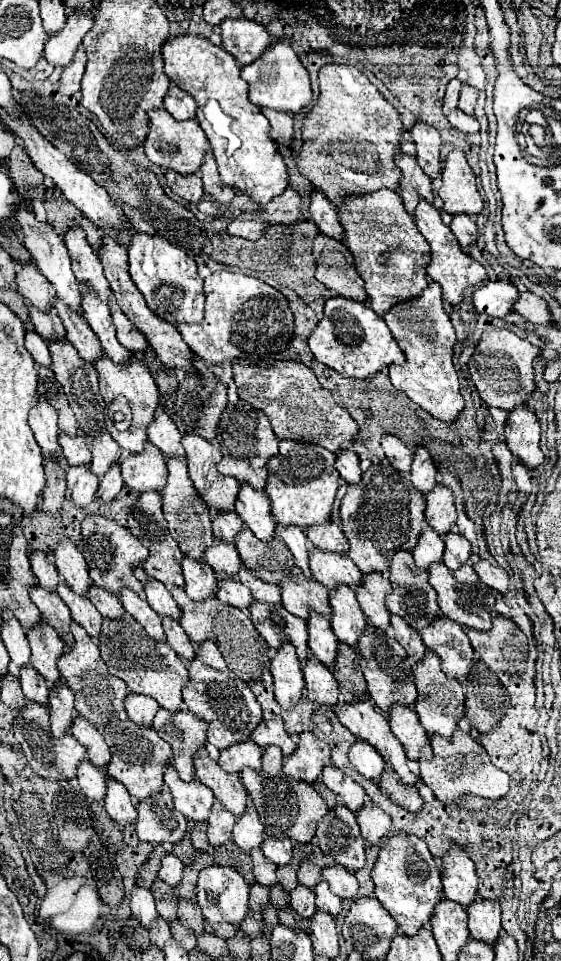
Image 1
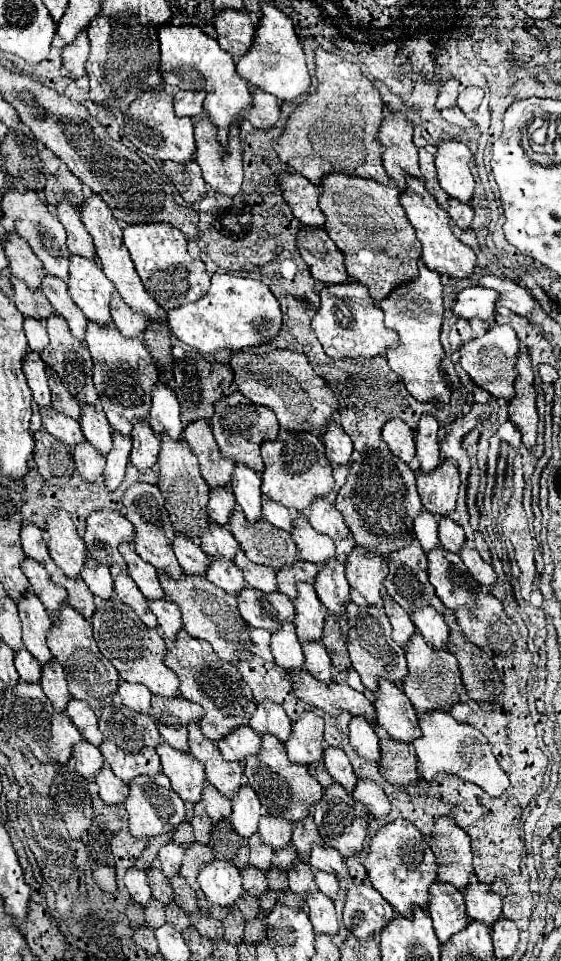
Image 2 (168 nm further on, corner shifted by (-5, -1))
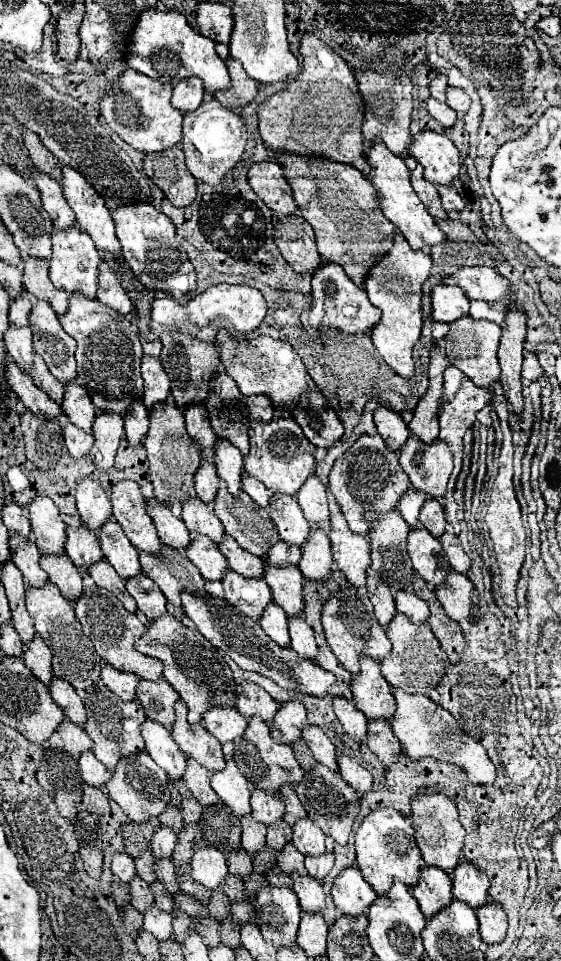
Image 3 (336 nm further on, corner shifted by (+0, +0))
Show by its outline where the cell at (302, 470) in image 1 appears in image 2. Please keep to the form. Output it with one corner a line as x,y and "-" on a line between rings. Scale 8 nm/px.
281,430
277,442
265,442
261,446
265,472
261,474
263,498
283,504
285,508
305,514
317,498
327,498
335,488
333,466
325,458
325,444
311,432
287,432

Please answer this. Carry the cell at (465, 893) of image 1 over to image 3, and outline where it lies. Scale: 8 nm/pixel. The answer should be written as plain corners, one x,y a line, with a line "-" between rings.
418,793
412,797
410,805
412,805
410,819
416,831
416,843
420,847
422,859
426,861
426,865
436,865
450,873
462,857
462,841
466,835
462,823
458,821
456,803
442,793

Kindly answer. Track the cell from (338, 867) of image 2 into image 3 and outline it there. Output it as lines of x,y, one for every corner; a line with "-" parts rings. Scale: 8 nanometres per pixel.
298,819
292,825
292,845
304,853
304,855
320,855
320,851
326,851
324,845
324,833
312,819

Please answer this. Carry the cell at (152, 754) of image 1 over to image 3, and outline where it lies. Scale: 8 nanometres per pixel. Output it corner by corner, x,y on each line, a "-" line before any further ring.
96,683
96,687
90,687
90,689
78,689
78,695
82,697
82,701
86,705
88,721
84,725
84,731
94,741
92,753
96,755
98,761
102,761
106,767
114,769
116,763
124,755
144,751
144,741
140,739
140,723
146,719
146,715
136,701
132,701
132,703
120,701
120,697
110,693
102,683

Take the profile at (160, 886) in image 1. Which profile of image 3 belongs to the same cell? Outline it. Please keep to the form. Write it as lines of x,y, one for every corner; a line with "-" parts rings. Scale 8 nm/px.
142,851
136,859
136,873
148,881
148,883
154,883
156,881
156,859
150,851

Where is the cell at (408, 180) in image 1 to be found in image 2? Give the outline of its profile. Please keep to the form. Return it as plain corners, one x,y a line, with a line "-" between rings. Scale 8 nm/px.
387,114
379,128
379,140
385,144
383,166
399,190
407,186
407,176
423,180
419,170
417,146
413,144
413,126
401,114

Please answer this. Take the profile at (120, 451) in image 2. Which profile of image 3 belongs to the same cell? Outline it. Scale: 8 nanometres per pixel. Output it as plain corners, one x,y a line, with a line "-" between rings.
96,411
92,429
94,429
94,445
90,449
90,457
100,471
106,471
114,465
116,449
120,445
120,439
124,437
122,415
108,413
108,411

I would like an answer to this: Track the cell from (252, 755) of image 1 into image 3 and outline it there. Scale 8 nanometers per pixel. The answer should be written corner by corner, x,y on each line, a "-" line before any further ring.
214,705
210,707
204,717
202,717
206,729
220,741
220,743
226,743
226,741
234,741
236,737
240,737
248,725
248,719
242,717
238,713
236,707
220,707
220,705

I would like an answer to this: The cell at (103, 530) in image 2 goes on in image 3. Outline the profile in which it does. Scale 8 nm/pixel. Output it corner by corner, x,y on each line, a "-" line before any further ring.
84,477
78,483
76,507
84,525
92,531
98,531
110,519
110,513
112,513
110,497
104,493
100,483
90,477

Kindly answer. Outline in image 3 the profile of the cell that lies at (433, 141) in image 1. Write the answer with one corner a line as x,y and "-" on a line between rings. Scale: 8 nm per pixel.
416,167
412,171
412,187
416,191
416,195
420,197
420,201
426,205
426,211
438,219
438,191
432,183
428,183
424,179
424,169

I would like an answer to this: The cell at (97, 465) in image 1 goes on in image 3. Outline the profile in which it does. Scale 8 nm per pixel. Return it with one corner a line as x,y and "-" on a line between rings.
68,381
64,385
64,401
62,401
62,411
66,413
66,417
80,429
84,431
92,431
92,423
94,423
94,407
90,403
90,397
86,393
86,389
76,383
76,381

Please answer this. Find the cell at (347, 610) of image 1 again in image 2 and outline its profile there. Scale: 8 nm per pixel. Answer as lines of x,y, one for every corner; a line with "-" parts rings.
329,560
325,568
317,574
315,592
321,604
337,618
347,614
347,604
351,602
351,586
345,576
345,564
337,560

